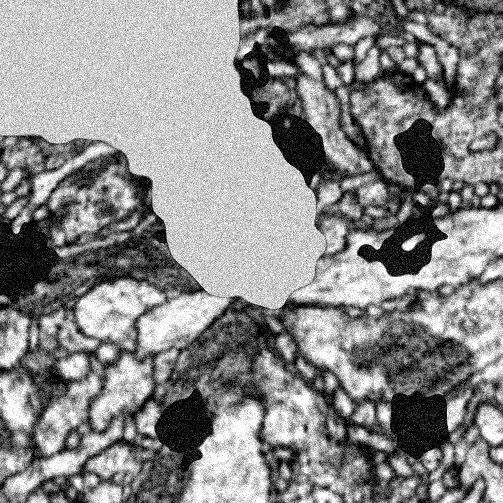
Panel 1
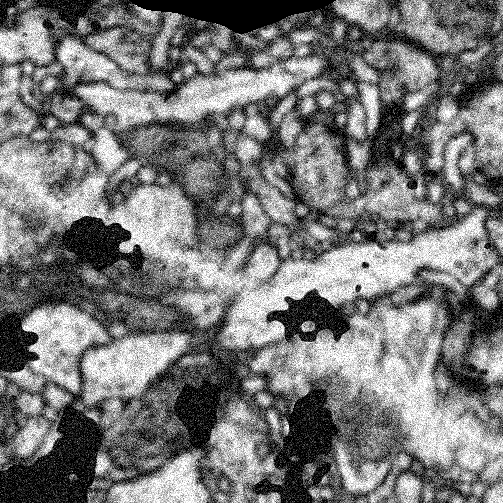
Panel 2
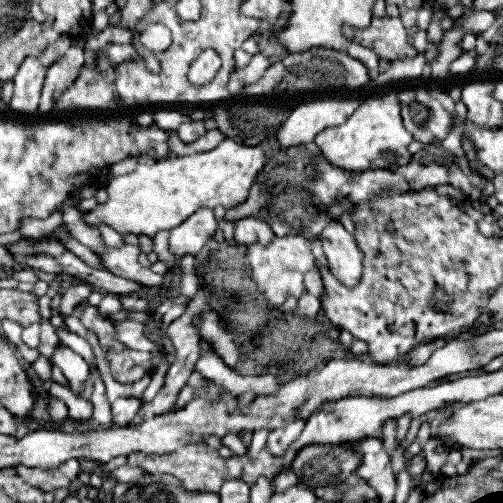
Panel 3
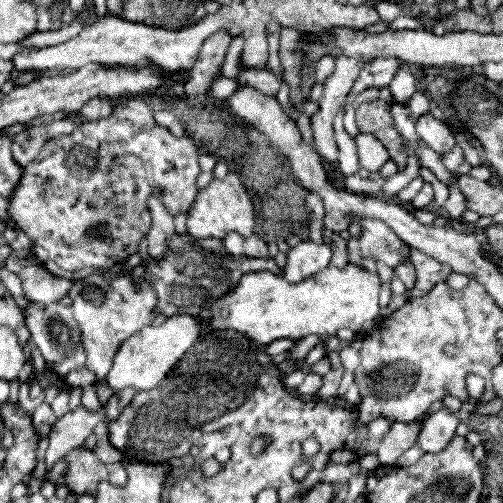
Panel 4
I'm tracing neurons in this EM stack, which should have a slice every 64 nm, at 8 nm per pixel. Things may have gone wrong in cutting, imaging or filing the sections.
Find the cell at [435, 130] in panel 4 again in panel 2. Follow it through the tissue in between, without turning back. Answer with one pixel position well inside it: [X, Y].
[357, 125]

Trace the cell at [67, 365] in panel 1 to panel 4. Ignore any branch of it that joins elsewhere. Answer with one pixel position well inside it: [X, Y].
[80, 378]

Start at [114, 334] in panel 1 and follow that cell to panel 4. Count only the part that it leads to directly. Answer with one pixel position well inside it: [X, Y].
[109, 310]

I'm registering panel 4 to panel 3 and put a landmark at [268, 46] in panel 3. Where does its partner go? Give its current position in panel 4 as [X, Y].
[194, 464]

